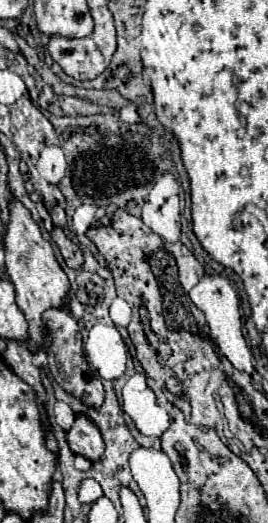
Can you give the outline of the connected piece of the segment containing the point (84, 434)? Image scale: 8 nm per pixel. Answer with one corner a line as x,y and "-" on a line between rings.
79,414
75,418
73,428
67,432
67,442
75,454
79,454
91,462
97,462
105,450
105,444
103,444
103,438
101,438
97,426
91,420
87,420
83,414

